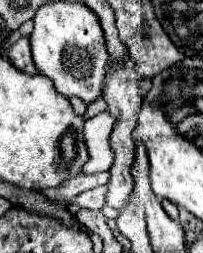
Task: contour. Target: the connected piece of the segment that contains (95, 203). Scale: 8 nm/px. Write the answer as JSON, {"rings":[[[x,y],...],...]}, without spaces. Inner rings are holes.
{"rings":[[[98,186],[98,188],[92,188],[92,190],[86,190],[82,192],[74,202],[80,204],[82,208],[90,208],[90,210],[100,210],[104,206],[104,200],[106,200],[106,190],[108,186]]]}

